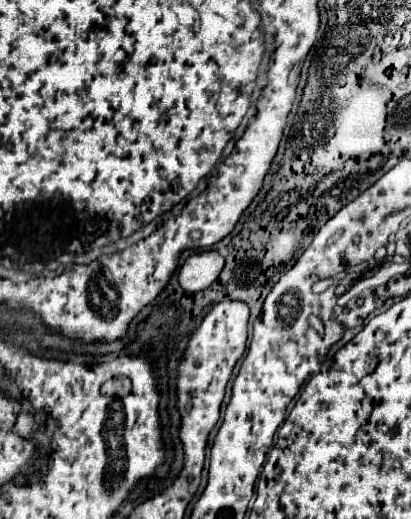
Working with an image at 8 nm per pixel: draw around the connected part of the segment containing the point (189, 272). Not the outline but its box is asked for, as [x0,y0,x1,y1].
[178,250,224,292]

